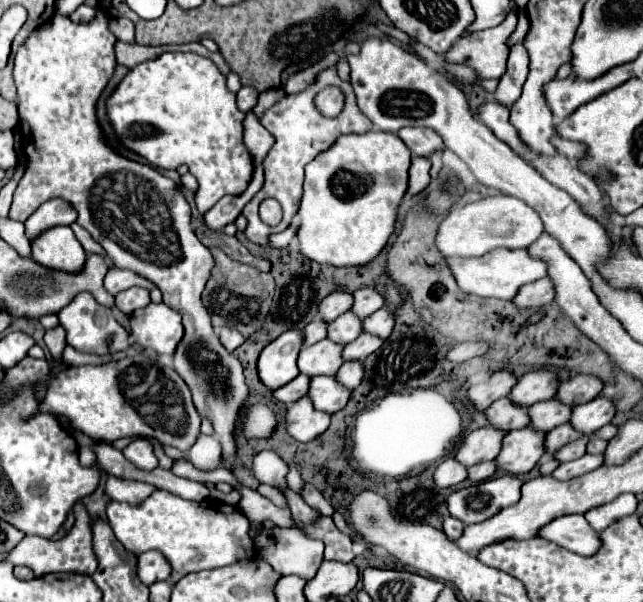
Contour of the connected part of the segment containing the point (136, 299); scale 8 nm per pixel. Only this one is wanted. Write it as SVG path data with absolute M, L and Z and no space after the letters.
M128 288L126 292L120 292L116 296L116 308L124 314L132 314L138 308L144 308L150 304L150 296L146 288Z

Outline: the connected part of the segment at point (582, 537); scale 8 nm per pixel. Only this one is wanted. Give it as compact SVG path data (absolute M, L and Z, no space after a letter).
M570 514L552 520L548 528L542 528L540 536L580 556L594 556L602 546L598 532L588 524L582 514Z

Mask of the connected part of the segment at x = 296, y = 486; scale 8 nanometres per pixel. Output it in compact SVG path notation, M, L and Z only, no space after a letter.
M289 466L289 472L286 476L286 479L290 488L299 494L302 487L304 486L304 480L302 479L298 469L294 466Z

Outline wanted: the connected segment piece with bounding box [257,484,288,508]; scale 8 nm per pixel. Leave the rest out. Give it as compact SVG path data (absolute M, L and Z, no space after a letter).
M260 484L257 490L279 508L286 508L288 506L286 498L276 488L266 484Z

